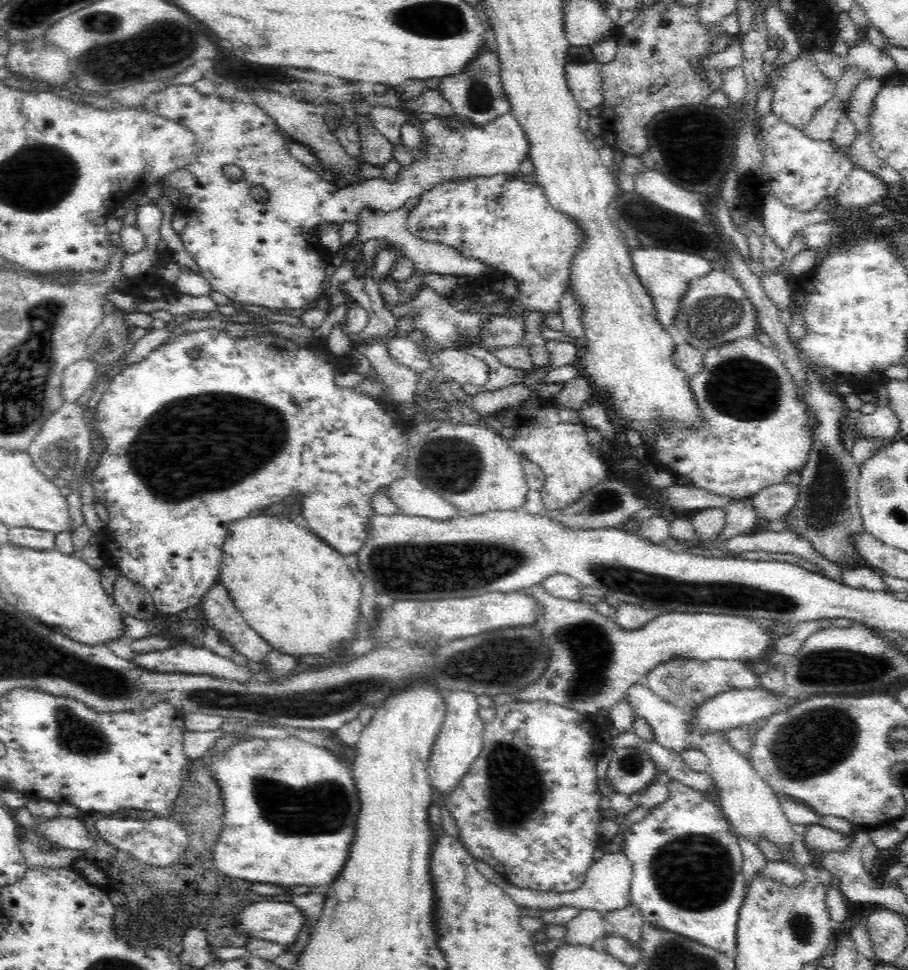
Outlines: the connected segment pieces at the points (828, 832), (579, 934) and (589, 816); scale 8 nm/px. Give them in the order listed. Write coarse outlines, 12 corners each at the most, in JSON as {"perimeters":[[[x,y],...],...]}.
{"perimeters":[[[808,824],[802,840],[817,855],[843,851],[851,833]],[[580,909],[565,944],[591,946],[608,936],[604,914]],[[512,702],[444,796],[514,886],[595,863],[606,728]]]}

